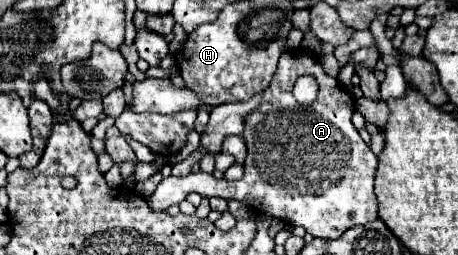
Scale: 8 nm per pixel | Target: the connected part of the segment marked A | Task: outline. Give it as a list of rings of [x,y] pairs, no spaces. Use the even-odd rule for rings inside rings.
[[[304,49],[286,51],[280,57],[270,87],[264,91],[264,105],[260,105],[248,119],[248,125],[244,125],[248,145],[244,177],[240,181],[220,179],[214,183],[208,173],[166,177],[154,195],[150,195],[148,205],[154,211],[166,211],[196,191],[202,197],[242,201],[256,213],[270,213],[280,221],[302,225],[314,237],[338,239],[346,229],[378,217],[378,201],[374,195],[378,157],[354,129],[350,121],[352,113],[352,95],[320,69],[316,57]],[[300,75],[314,75],[320,85],[318,99],[308,107],[298,103],[292,95],[292,87]]]

